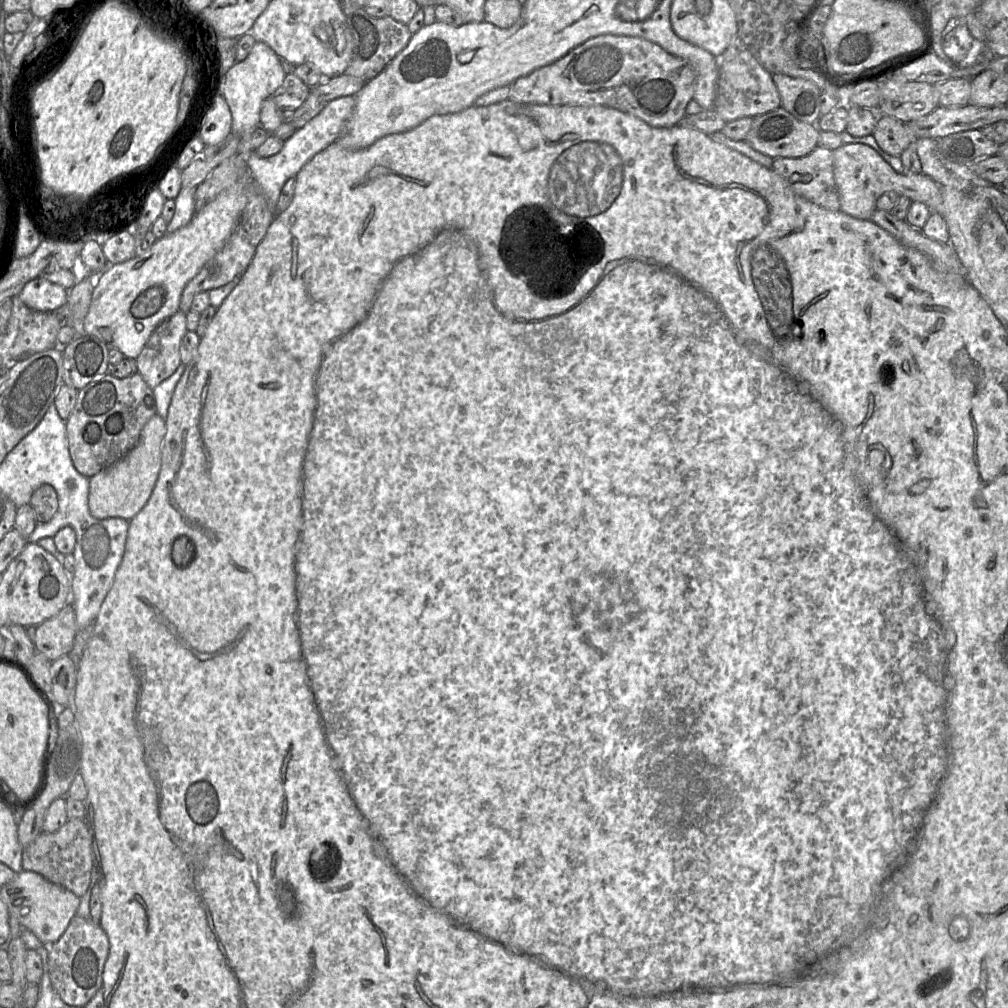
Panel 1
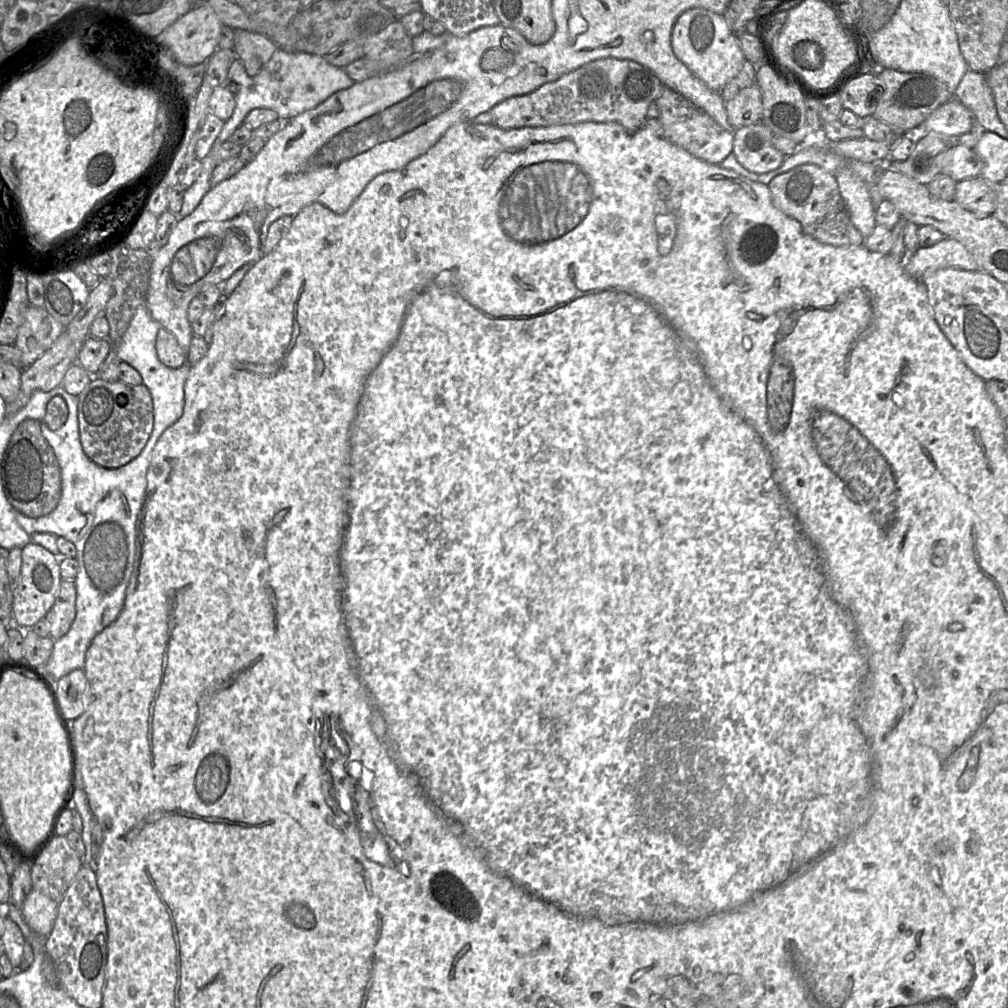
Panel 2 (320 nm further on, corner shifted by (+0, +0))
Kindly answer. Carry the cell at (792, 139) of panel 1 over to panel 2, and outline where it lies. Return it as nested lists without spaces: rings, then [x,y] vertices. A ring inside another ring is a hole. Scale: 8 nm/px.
[[[762,121],[734,130],[733,150],[747,170],[762,174],[779,167],[785,155],[772,144],[773,133]]]

